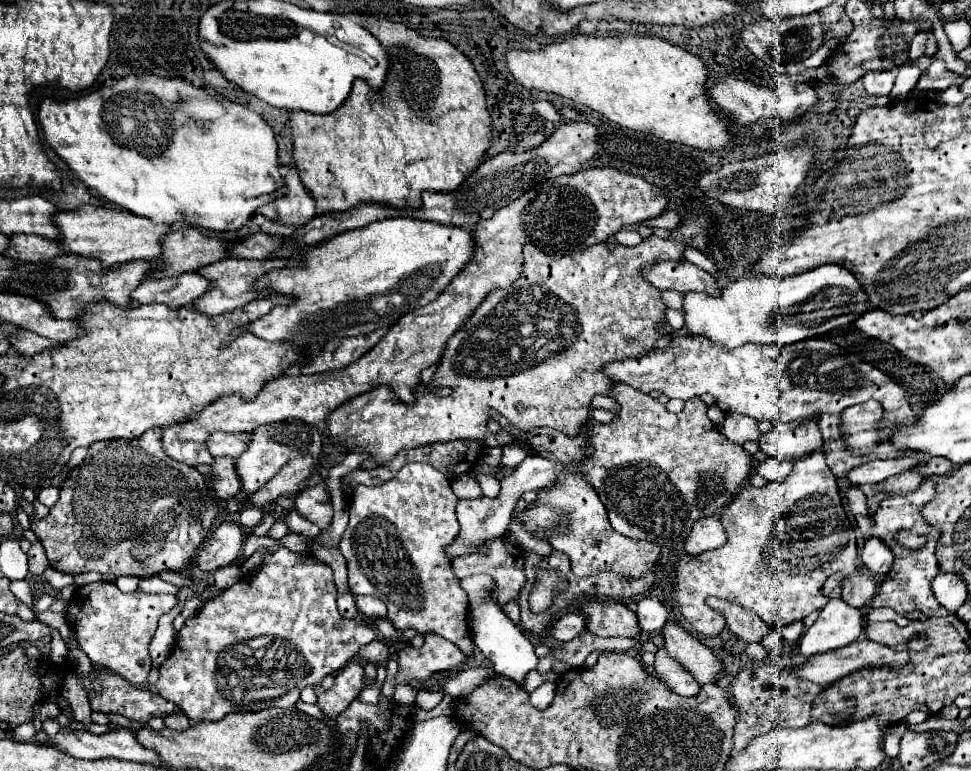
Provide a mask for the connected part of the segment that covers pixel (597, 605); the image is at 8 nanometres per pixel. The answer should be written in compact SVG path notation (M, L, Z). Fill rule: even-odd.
M593 599L581 607L585 615L587 629L599 637L639 637L641 629L637 627L637 617L623 603L607 599Z

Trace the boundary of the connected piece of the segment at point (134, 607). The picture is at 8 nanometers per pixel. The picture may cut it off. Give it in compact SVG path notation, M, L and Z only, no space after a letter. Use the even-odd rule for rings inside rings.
M99 581L83 585L75 591L67 617L71 627L77 631L77 641L87 657L133 685L145 685L151 669L149 643L155 635L157 621L161 615L169 613L177 605L175 595L143 593L141 589L133 593L121 593L115 583Z

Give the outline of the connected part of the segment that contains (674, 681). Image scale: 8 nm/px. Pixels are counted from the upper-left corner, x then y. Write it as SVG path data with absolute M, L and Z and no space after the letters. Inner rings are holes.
M653 639L657 645L657 653L655 653L655 673L659 675L659 679L675 693L681 693L685 697L693 697L699 693L699 685L697 681L693 681L691 673L685 673L685 669L681 669L681 665L677 665L677 661L673 661L673 657L669 657L669 653L665 653L663 647L663 639Z

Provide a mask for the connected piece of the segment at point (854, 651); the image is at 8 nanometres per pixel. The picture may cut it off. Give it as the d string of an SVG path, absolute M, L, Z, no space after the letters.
M859 637L857 641L853 641L853 645L847 645L845 649L837 649L837 651L829 651L829 653L821 653L821 655L813 655L807 661L793 665L793 669L797 669L797 677L801 677L803 681L813 681L821 687L827 687L829 683L865 667L865 665L875 665L875 667L899 667L905 665L907 661L907 653L905 651L895 651L889 649L885 645L873 643L867 637Z

